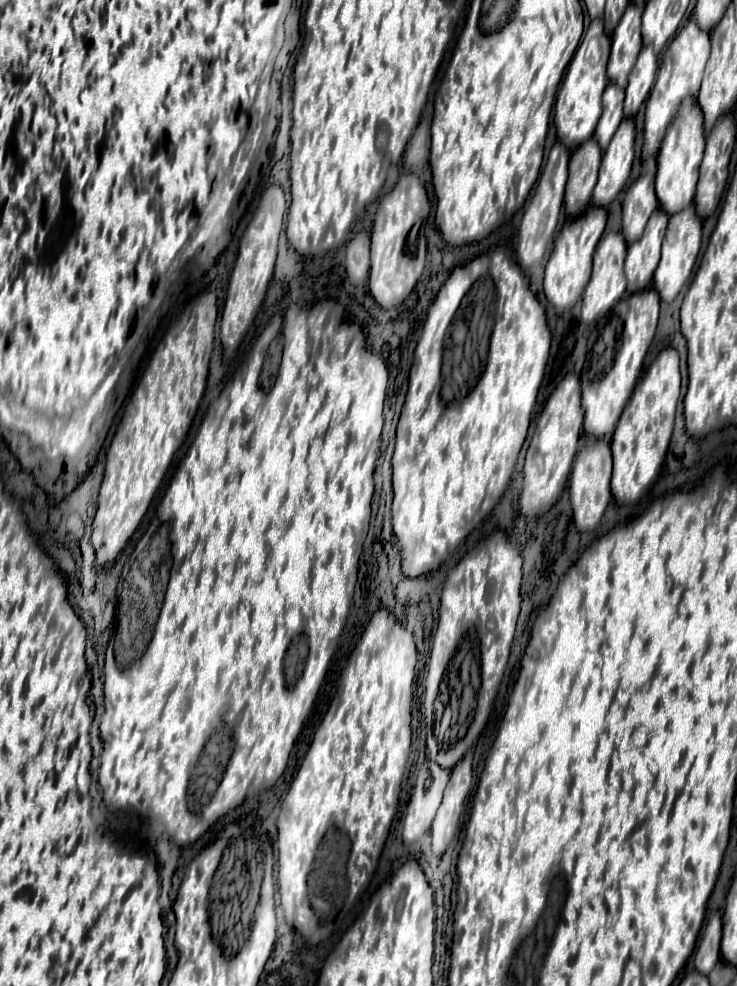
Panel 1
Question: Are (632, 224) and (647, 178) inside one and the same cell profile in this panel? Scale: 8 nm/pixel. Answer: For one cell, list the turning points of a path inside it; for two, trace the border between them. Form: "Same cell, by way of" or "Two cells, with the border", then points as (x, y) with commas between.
Same cell, by way of (635, 204)

